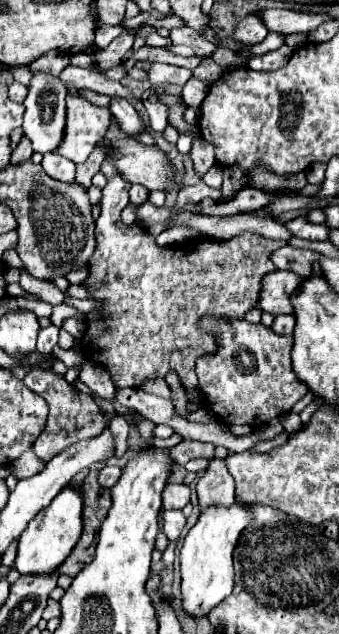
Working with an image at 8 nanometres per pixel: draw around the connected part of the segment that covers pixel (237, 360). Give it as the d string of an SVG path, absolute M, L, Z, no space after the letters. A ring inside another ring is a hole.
M206 316L200 330L210 330L220 338L216 354L206 354L196 360L198 390L202 392L208 410L222 424L246 424L252 428L268 424L272 418L286 414L306 396L308 388L292 372L290 350L292 336L278 336L264 324L248 324L246 320L222 320Z

